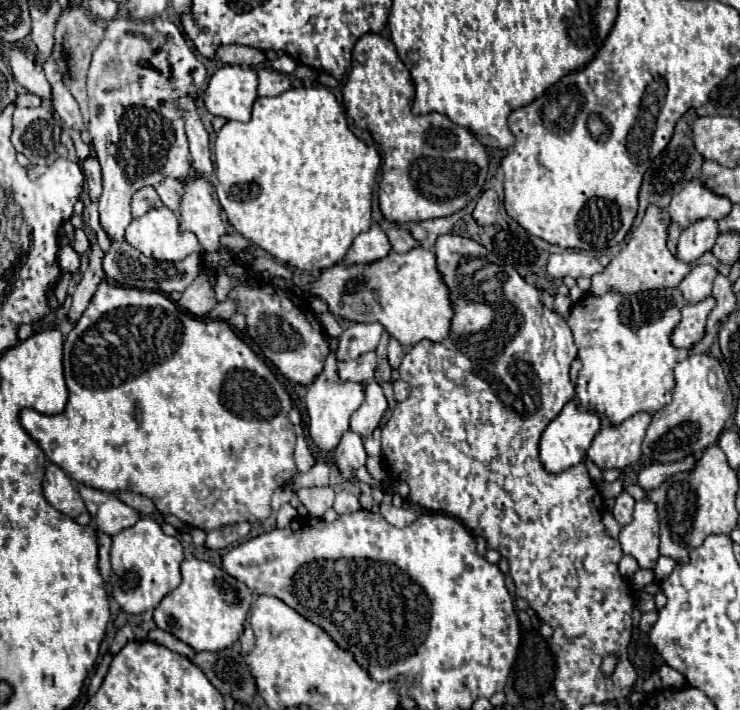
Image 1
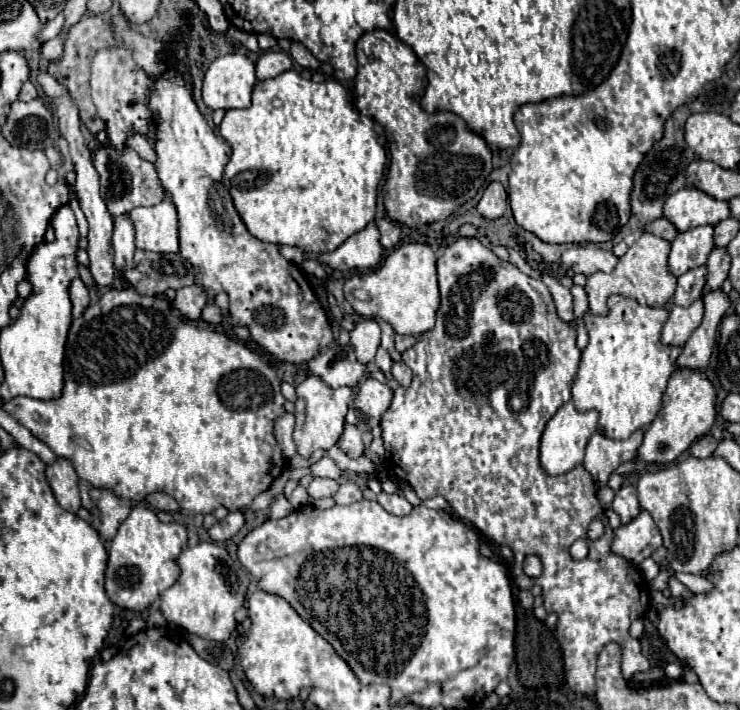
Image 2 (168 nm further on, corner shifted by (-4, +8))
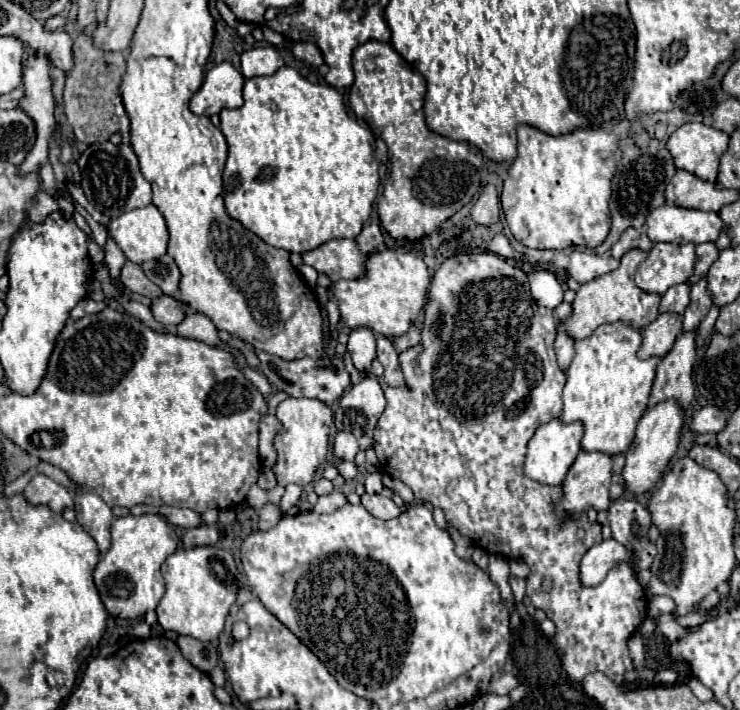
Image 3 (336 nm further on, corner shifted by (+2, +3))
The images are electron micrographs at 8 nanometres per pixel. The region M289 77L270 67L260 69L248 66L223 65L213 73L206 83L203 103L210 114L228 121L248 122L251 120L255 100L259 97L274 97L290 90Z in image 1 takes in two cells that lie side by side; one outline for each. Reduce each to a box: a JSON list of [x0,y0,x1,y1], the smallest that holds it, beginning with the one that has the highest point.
[[203,65,258,122],[257,67,293,97]]

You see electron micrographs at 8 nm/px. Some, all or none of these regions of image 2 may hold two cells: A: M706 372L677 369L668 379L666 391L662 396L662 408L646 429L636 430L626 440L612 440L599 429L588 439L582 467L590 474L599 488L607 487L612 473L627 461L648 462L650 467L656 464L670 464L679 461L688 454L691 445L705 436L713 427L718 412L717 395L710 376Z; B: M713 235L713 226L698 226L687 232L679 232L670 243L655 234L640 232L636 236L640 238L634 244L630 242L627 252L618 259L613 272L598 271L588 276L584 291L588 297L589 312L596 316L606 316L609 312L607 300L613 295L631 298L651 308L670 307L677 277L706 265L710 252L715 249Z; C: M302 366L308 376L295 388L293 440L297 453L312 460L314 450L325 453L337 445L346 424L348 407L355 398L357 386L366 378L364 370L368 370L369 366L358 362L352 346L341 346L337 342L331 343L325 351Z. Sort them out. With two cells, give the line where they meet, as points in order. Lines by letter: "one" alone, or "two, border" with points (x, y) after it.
A: two, border (643, 431), (641, 443), (636, 450), (637, 459)
B: two, border (671, 243), (666, 265), (667, 269), (676, 277)
C: two, border (308, 375), (319, 377), (332, 389), (347, 386), (354, 390)

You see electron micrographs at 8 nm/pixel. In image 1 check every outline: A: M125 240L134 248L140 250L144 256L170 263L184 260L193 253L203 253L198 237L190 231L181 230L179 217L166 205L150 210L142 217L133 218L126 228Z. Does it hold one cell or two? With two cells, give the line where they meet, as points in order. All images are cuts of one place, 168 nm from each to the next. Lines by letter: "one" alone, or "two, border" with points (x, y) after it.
A: one

